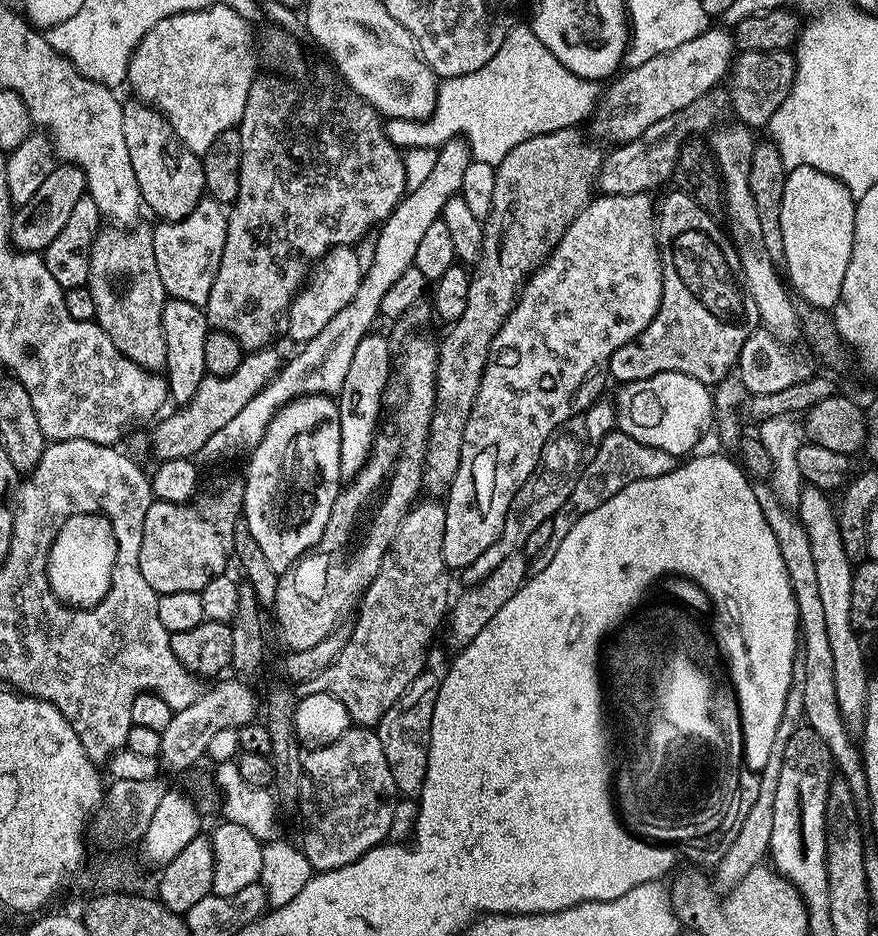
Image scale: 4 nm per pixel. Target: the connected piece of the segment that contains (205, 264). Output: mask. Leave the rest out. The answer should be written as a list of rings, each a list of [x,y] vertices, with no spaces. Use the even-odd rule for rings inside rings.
[[[211,198],[200,200],[190,214],[181,220],[165,220],[152,228],[154,242],[154,263],[158,266],[158,278],[162,278],[162,286],[169,297],[203,305],[210,298],[210,286],[214,286],[214,274],[218,274],[218,262],[222,262],[222,250],[226,246],[226,230],[228,221],[221,205]]]

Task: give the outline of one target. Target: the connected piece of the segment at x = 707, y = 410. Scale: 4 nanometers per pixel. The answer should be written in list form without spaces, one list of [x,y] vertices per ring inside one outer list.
[[[667,372],[666,374],[654,374],[654,378],[640,380],[640,436],[637,439],[638,442],[645,443],[646,446],[657,447],[658,450],[664,450],[674,457],[684,458],[693,451],[691,448],[703,438],[704,431],[707,428],[709,431],[713,420],[713,393],[709,385],[704,384],[698,378],[690,378],[690,374]]]

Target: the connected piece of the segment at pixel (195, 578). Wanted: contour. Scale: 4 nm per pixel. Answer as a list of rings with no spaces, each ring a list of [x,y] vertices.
[[[243,475],[237,476],[216,476],[208,485],[206,483],[196,492],[192,499],[185,504],[175,504],[170,501],[162,501],[153,499],[150,510],[146,510],[146,522],[142,522],[142,550],[138,554],[138,566],[142,570],[142,578],[146,578],[146,582],[150,582],[150,586],[159,595],[166,594],[182,594],[183,592],[201,592],[206,586],[206,582],[210,582],[210,578],[225,575],[229,571],[228,559],[233,559],[236,547],[234,546],[234,526],[238,526],[238,522],[244,515],[244,478]]]

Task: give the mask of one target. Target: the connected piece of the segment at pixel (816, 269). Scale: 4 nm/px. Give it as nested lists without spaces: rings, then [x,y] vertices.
[[[805,164],[787,171],[779,211],[783,267],[786,276],[788,272],[789,285],[805,299],[805,303],[830,310],[840,300],[846,267],[851,264],[850,254],[853,253],[854,226],[857,222],[856,198],[840,180]]]

